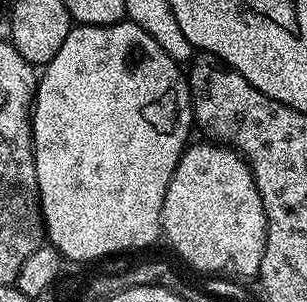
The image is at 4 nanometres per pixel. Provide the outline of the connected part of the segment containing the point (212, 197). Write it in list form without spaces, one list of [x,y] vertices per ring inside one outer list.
[[[200,141],[186,146],[171,184],[167,184],[161,213],[164,241],[173,245],[174,252],[187,265],[205,274],[238,274],[256,279],[261,273],[267,220],[253,173],[236,150]]]

